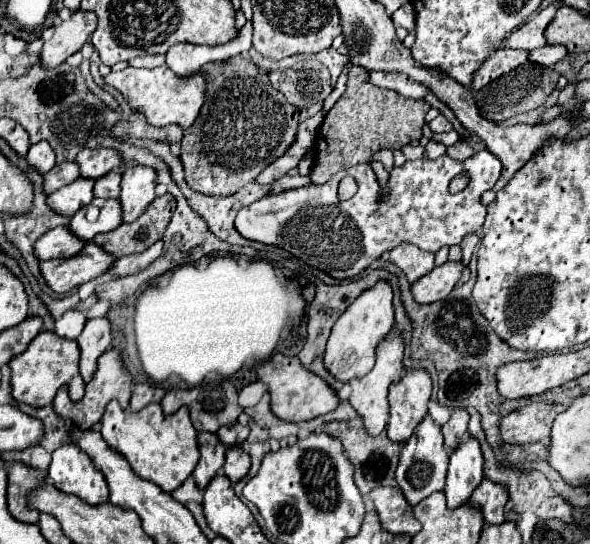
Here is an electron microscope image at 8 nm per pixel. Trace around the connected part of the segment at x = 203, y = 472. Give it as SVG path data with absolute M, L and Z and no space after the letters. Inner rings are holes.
M197 433L197 441L201 445L201 457L193 471L193 479L201 489L205 489L207 483L221 471L227 447L219 441L217 433Z

